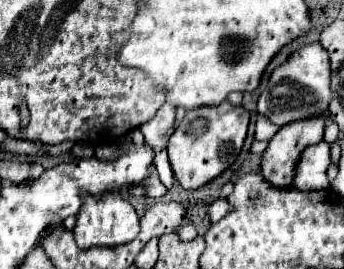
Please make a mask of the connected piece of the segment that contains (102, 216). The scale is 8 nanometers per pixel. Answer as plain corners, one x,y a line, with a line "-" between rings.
106,193
102,199
86,195
74,227
74,239
80,249
90,249
100,245
124,245
136,239
138,231
140,231
140,219
134,207
124,197
120,197
118,193

